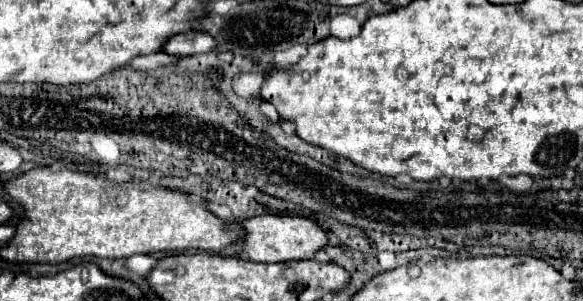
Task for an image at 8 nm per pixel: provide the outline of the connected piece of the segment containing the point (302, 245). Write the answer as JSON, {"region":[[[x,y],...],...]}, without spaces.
{"region":[[[264,214],[250,220],[244,220],[242,226],[246,228],[246,238],[240,242],[242,252],[252,262],[290,262],[290,260],[312,260],[316,252],[328,246],[326,232],[312,222],[310,218],[302,216],[278,216],[278,214]]]}

